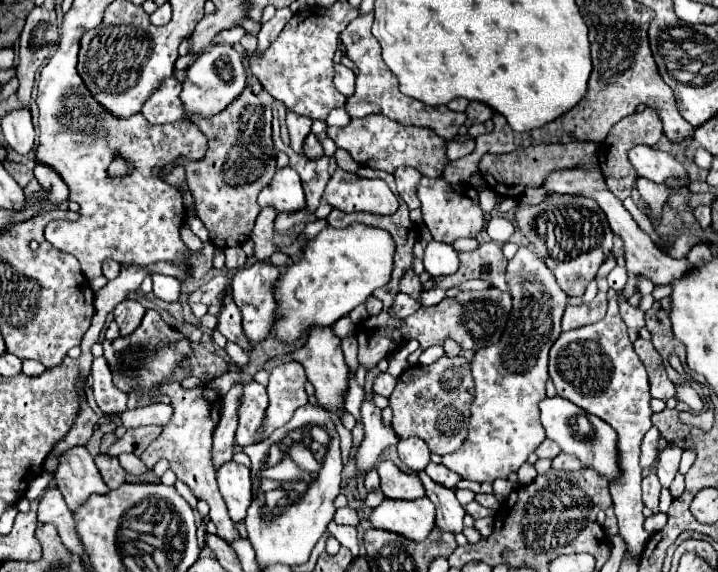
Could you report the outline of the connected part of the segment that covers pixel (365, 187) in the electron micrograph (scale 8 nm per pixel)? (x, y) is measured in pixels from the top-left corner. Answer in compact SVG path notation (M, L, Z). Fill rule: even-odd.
M336 168L324 190L324 202L342 212L374 212L374 214L394 214L398 210L398 200L380 178L360 178L352 172Z

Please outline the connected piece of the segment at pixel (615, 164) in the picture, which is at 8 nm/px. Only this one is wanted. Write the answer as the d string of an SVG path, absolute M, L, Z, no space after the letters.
M646 108L644 112L636 112L636 114L630 114L626 118L622 118L620 122L616 122L612 126L612 130L608 132L606 140L600 144L600 152L598 152L598 160L600 160L600 168L602 168L602 174L606 178L606 184L608 188L614 192L614 196L618 196L620 200L628 198L630 196L630 190L634 186L634 180L636 180L636 170L630 166L626 154L632 146L636 144L650 144L654 146L658 140L660 140L660 134L662 134L662 122L660 118L654 114L654 110Z

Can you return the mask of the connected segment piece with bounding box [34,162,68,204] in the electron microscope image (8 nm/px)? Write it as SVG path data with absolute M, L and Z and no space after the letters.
M38 162L36 168L34 168L34 176L42 184L42 190L44 190L48 200L60 204L60 202L64 202L68 198L66 182L62 180L62 176L52 166L46 166L46 164Z

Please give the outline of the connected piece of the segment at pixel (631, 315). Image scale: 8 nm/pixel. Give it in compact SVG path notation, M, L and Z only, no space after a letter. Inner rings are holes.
M618 293L618 301L620 316L622 316L624 324L628 326L630 340L634 342L634 340L638 338L638 332L640 332L640 328L644 326L644 312L642 312L640 308L634 308L634 306L630 306L621 293Z

